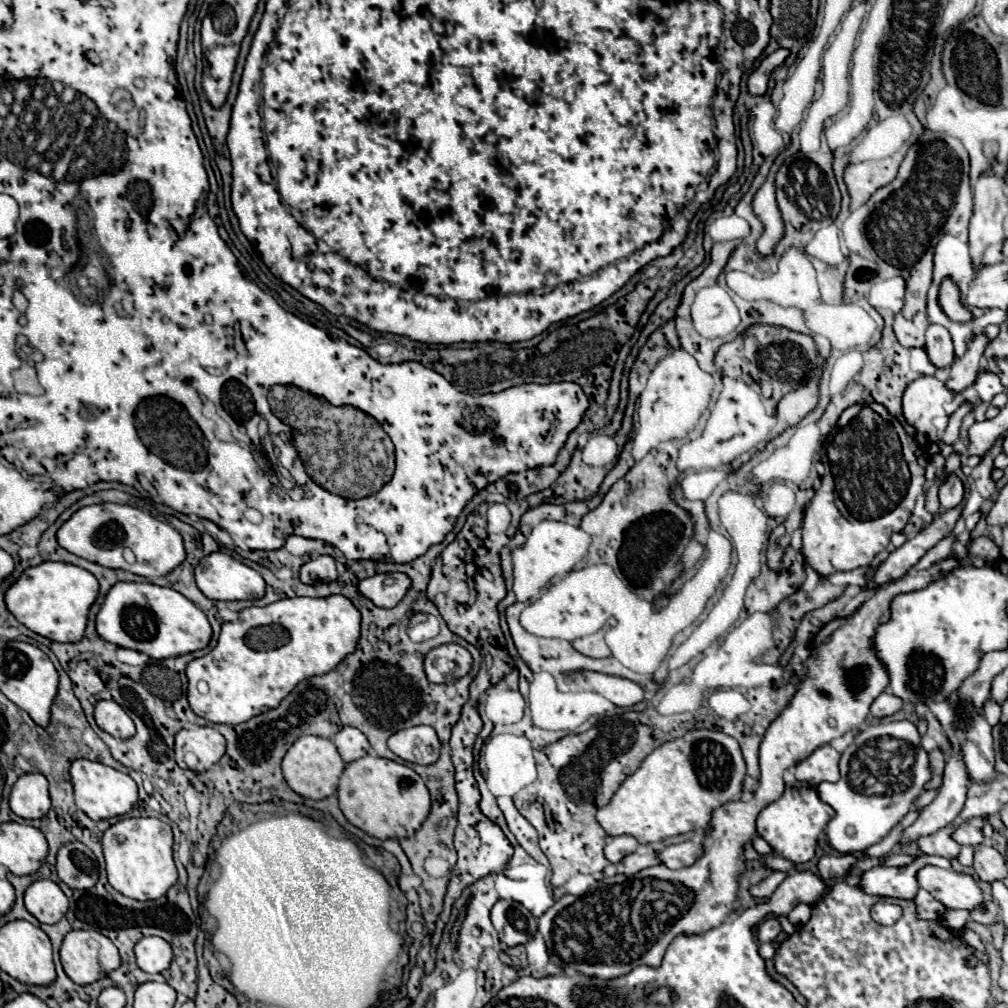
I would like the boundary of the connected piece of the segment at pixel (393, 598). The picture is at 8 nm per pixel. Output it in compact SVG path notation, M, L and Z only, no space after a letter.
M378 573L374 577L364 579L358 585L358 589L376 607L392 609L404 599L410 585L412 585L412 581L404 573Z

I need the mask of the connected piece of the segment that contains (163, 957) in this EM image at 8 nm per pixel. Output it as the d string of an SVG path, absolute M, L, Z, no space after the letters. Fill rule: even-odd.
M148 937L136 943L138 967L146 973L162 973L170 967L172 947L160 937Z

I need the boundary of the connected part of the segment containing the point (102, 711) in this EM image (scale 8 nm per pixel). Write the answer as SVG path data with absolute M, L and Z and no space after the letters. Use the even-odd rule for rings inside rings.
M100 701L94 709L94 717L98 727L110 733L112 737L130 739L136 733L132 719L116 701Z

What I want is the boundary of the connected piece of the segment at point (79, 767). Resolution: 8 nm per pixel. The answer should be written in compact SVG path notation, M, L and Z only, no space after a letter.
M78 759L78 761L72 761L70 775L72 775L72 785L74 785L76 805L92 821L126 815L126 813L132 811L134 803L138 801L138 787L136 787L134 779L128 773L116 771L116 769L108 767L108 765L102 765L102 763L96 763L96 761Z

